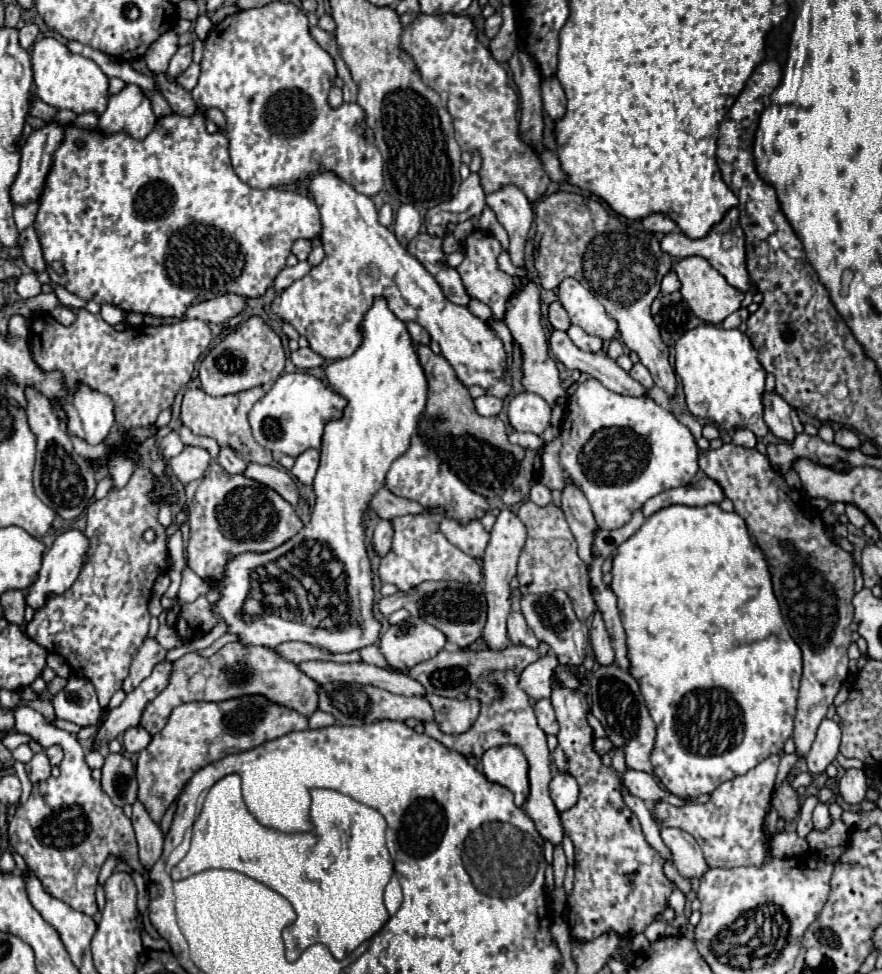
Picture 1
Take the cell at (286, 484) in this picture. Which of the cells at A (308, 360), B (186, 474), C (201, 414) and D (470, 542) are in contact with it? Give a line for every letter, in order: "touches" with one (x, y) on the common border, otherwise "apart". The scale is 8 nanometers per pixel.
A: apart
B: apart
C: touches (260, 463)
D: apart

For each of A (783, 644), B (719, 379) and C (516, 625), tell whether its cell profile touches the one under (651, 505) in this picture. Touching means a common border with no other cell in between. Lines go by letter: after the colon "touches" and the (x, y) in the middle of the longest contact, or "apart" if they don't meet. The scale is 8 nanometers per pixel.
A: touches (682, 505)
B: apart
C: apart

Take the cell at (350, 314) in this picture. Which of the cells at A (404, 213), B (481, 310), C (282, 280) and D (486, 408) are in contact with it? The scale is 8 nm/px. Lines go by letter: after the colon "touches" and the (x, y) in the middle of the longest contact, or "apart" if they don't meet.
A: touches (396, 238)
B: touches (475, 315)
C: touches (296, 280)
D: touches (494, 395)

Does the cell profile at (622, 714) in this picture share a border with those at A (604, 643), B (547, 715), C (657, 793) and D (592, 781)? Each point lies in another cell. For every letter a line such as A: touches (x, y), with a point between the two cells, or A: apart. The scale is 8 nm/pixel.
A: touches (605, 664)
B: apart
C: touches (641, 770)
D: touches (588, 699)

